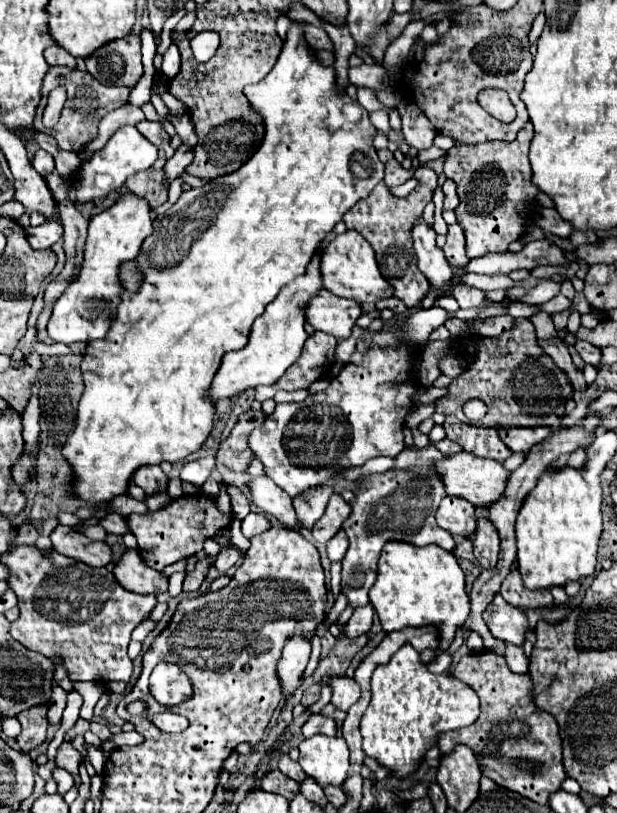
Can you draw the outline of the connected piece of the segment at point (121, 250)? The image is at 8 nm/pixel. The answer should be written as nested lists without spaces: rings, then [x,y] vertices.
[[[130,191],[122,193],[116,205],[90,219],[80,271],[56,301],[52,319],[48,323],[48,335],[56,343],[70,345],[74,341],[92,341],[106,337],[116,319],[116,309],[124,293],[124,287],[120,285],[120,265],[124,261],[136,261],[140,247],[150,231],[150,207],[144,199],[132,195]]]

